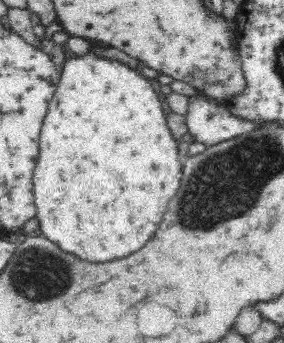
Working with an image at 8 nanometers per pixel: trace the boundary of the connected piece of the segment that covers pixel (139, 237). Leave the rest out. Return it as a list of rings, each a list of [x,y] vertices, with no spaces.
[[[91,50],[81,56],[72,56],[64,62],[59,74],[54,98],[50,100],[44,126],[42,126],[42,138],[40,138],[40,162],[36,166],[36,174],[33,176],[33,193],[37,208],[37,218],[40,220],[42,236],[56,242],[67,252],[76,252],[82,258],[92,258],[96,262],[108,260],[108,258],[120,258],[124,254],[130,254],[132,250],[138,250],[152,234],[158,230],[158,224],[162,222],[168,202],[176,196],[180,182],[182,182],[182,168],[184,159],[178,148],[179,141],[172,134],[168,114],[164,110],[164,102],[158,96],[152,82],[148,80],[139,68],[132,68],[122,60],[112,60],[108,56],[96,54]]]

